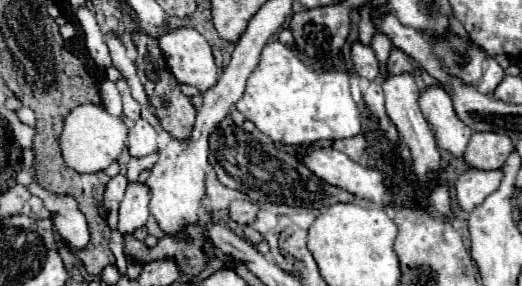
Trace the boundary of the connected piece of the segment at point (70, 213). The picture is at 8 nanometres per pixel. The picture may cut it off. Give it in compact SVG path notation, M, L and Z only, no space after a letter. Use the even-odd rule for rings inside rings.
M30 183L28 185L32 195L38 195L40 199L44 199L44 205L56 213L54 223L58 227L58 233L64 241L68 241L72 247L80 249L88 243L88 225L84 215L78 211L78 205L72 197L68 195L56 195L50 193L46 189L42 189L38 183Z

